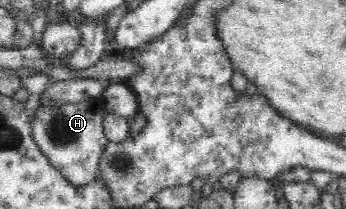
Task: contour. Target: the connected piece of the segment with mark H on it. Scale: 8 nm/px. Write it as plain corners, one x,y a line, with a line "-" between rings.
102,94
86,101
64,105
45,105
41,99
38,109
30,115
34,143
49,159
51,166
77,187
92,183
100,175
100,159
108,145
103,131
108,113
104,103
105,98

